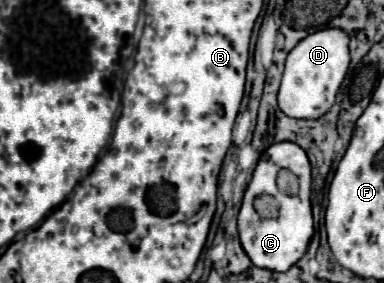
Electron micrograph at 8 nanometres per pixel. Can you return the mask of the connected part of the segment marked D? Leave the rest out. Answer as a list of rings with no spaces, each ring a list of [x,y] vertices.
[[[324,28],[308,34],[292,52],[288,52],[282,84],[278,90],[278,106],[290,118],[322,118],[334,104],[340,84],[350,66],[348,34],[340,28]]]

